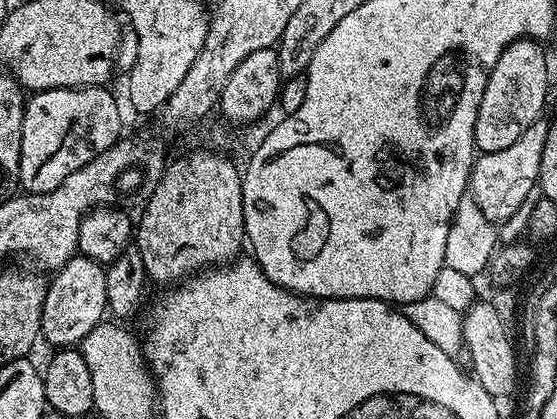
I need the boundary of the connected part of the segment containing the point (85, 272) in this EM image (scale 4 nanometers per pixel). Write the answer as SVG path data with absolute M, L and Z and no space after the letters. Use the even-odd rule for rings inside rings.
M78 253L72 255L65 266L58 268L50 277L44 293L44 309L41 313L42 338L52 343L55 349L71 349L82 343L83 338L108 314L105 297L104 264Z

